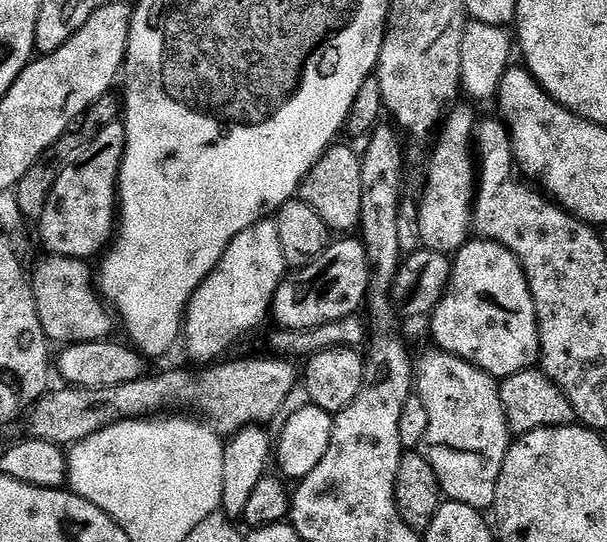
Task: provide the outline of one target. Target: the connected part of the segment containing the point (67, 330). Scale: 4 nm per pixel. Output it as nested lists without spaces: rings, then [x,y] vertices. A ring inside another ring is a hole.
[[[46,256],[46,261],[41,261],[37,265],[37,270],[32,270],[31,284],[33,286],[33,298],[35,299],[35,307],[39,315],[39,323],[43,327],[46,338],[50,342],[61,341],[59,343],[72,343],[82,341],[96,341],[104,338],[105,321],[101,318],[101,309],[97,306],[99,302],[95,289],[89,286],[89,273],[85,270],[83,262],[79,261],[76,256]]]

